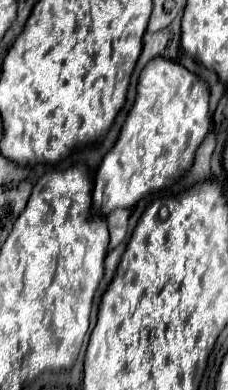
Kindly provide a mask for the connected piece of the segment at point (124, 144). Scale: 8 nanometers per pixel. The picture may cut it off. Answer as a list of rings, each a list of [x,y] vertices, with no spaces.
[[[163,57],[149,61],[119,139],[95,173],[91,213],[107,217],[115,209],[133,209],[147,193],[169,187],[187,175],[209,127],[209,85],[177,61]]]

